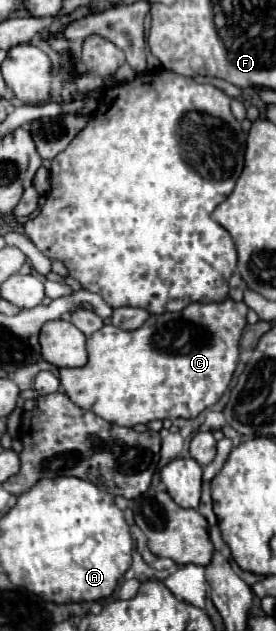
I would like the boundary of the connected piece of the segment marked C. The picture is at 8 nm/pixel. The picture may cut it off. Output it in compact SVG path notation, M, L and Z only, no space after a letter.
M233 299L221 303L193 303L177 313L151 315L145 325L135 331L123 331L113 325L103 325L87 339L89 359L83 367L59 367L59 381L67 397L81 409L93 411L109 423L135 427L153 419L193 419L203 409L211 407L225 393L239 361L239 339L247 325L247 305Z

